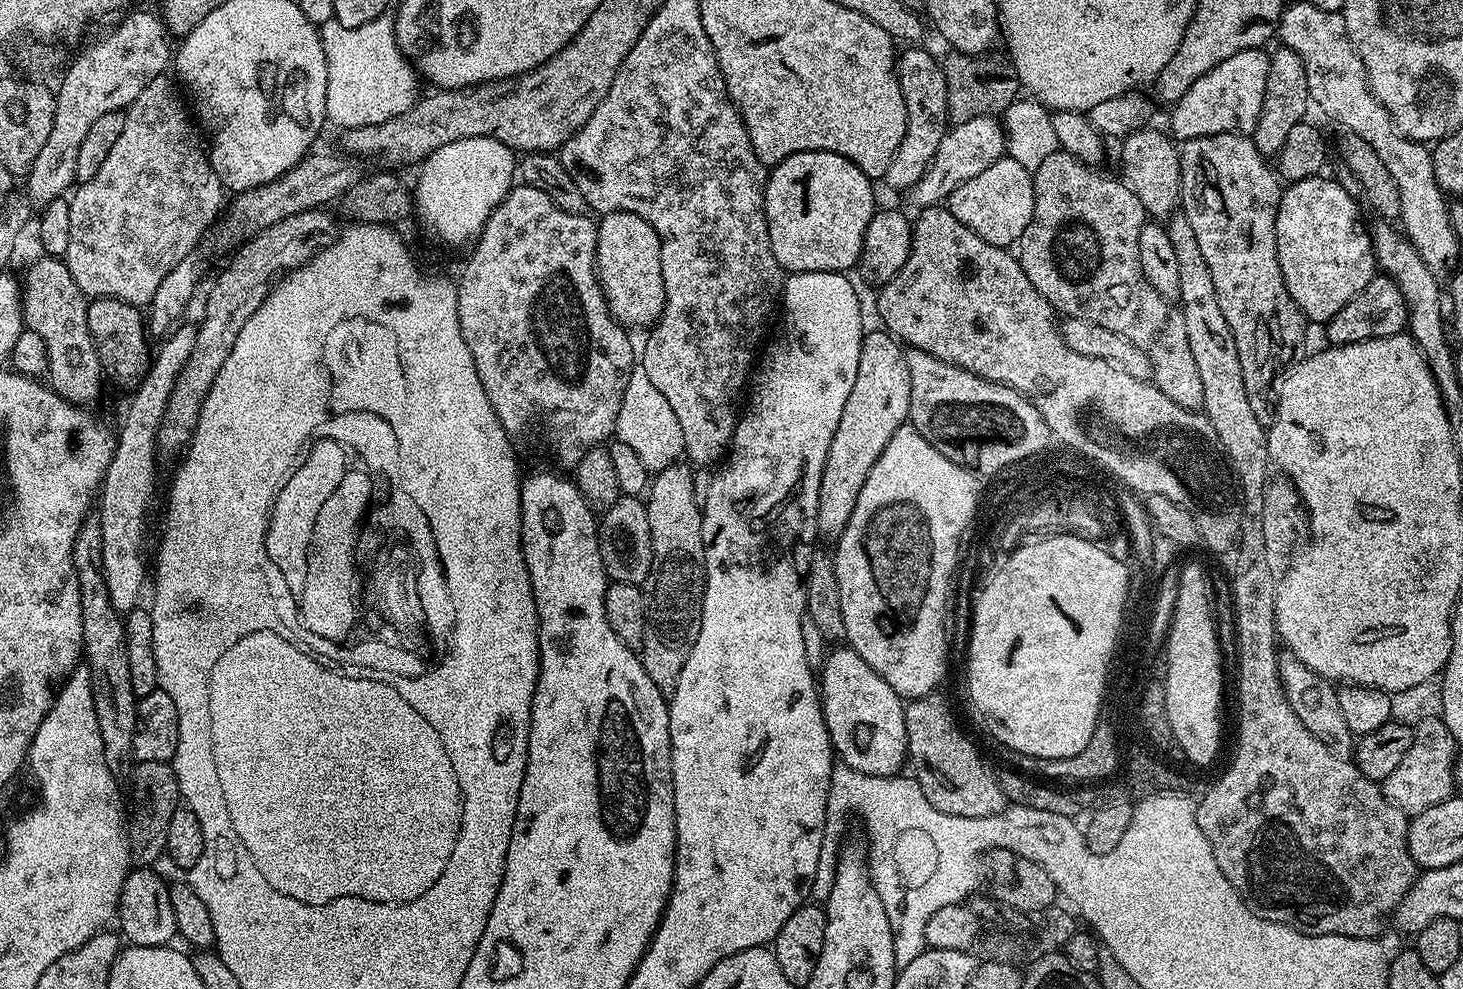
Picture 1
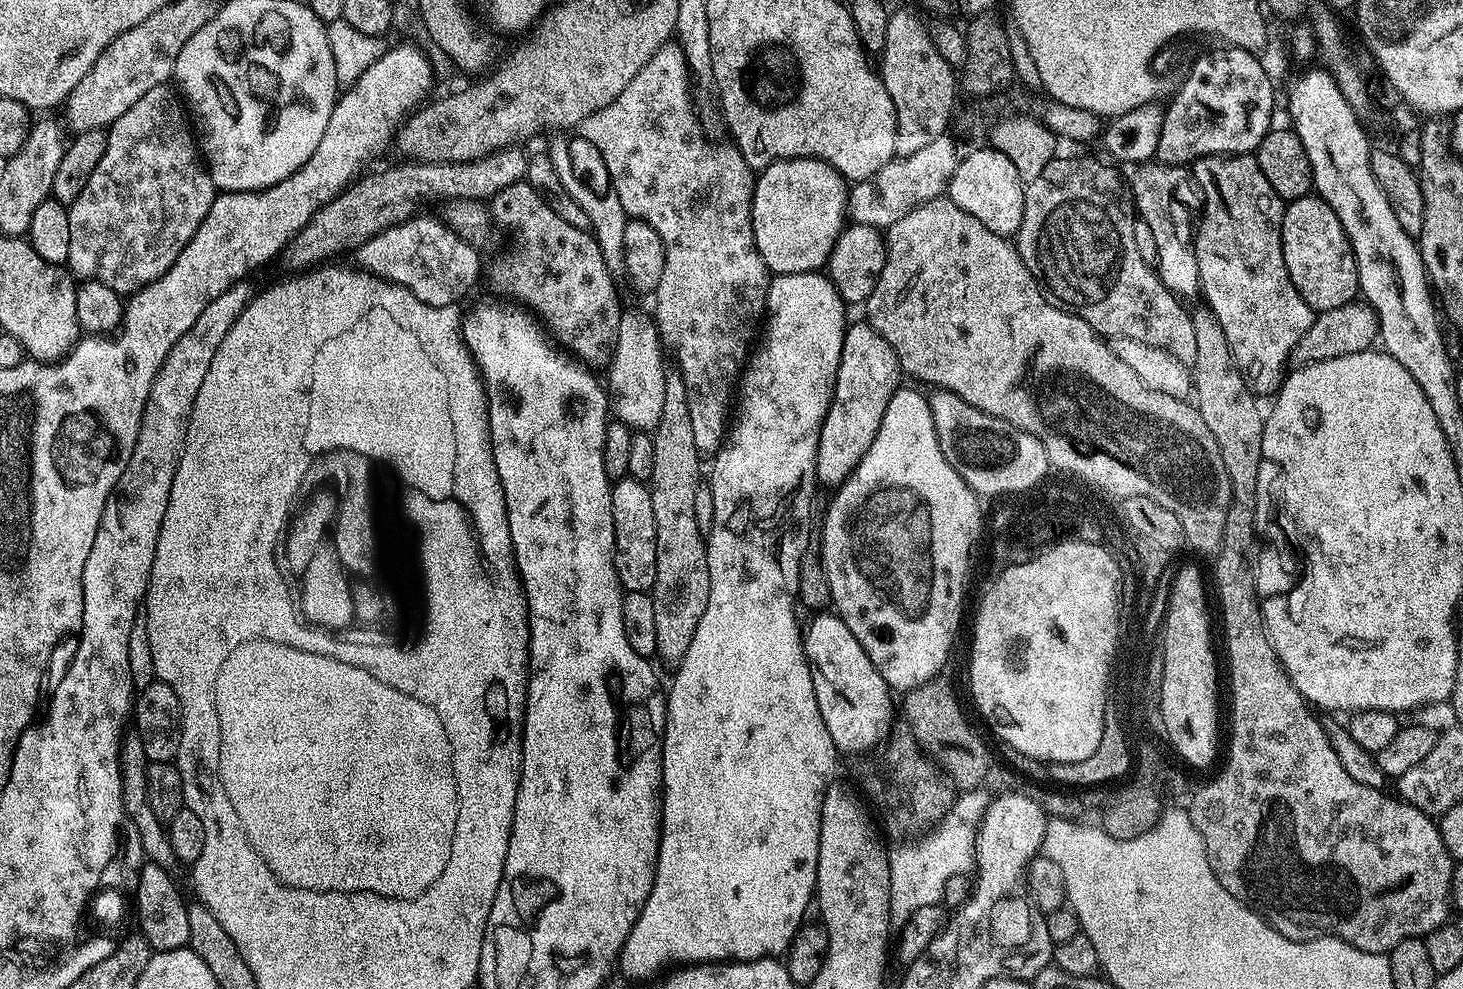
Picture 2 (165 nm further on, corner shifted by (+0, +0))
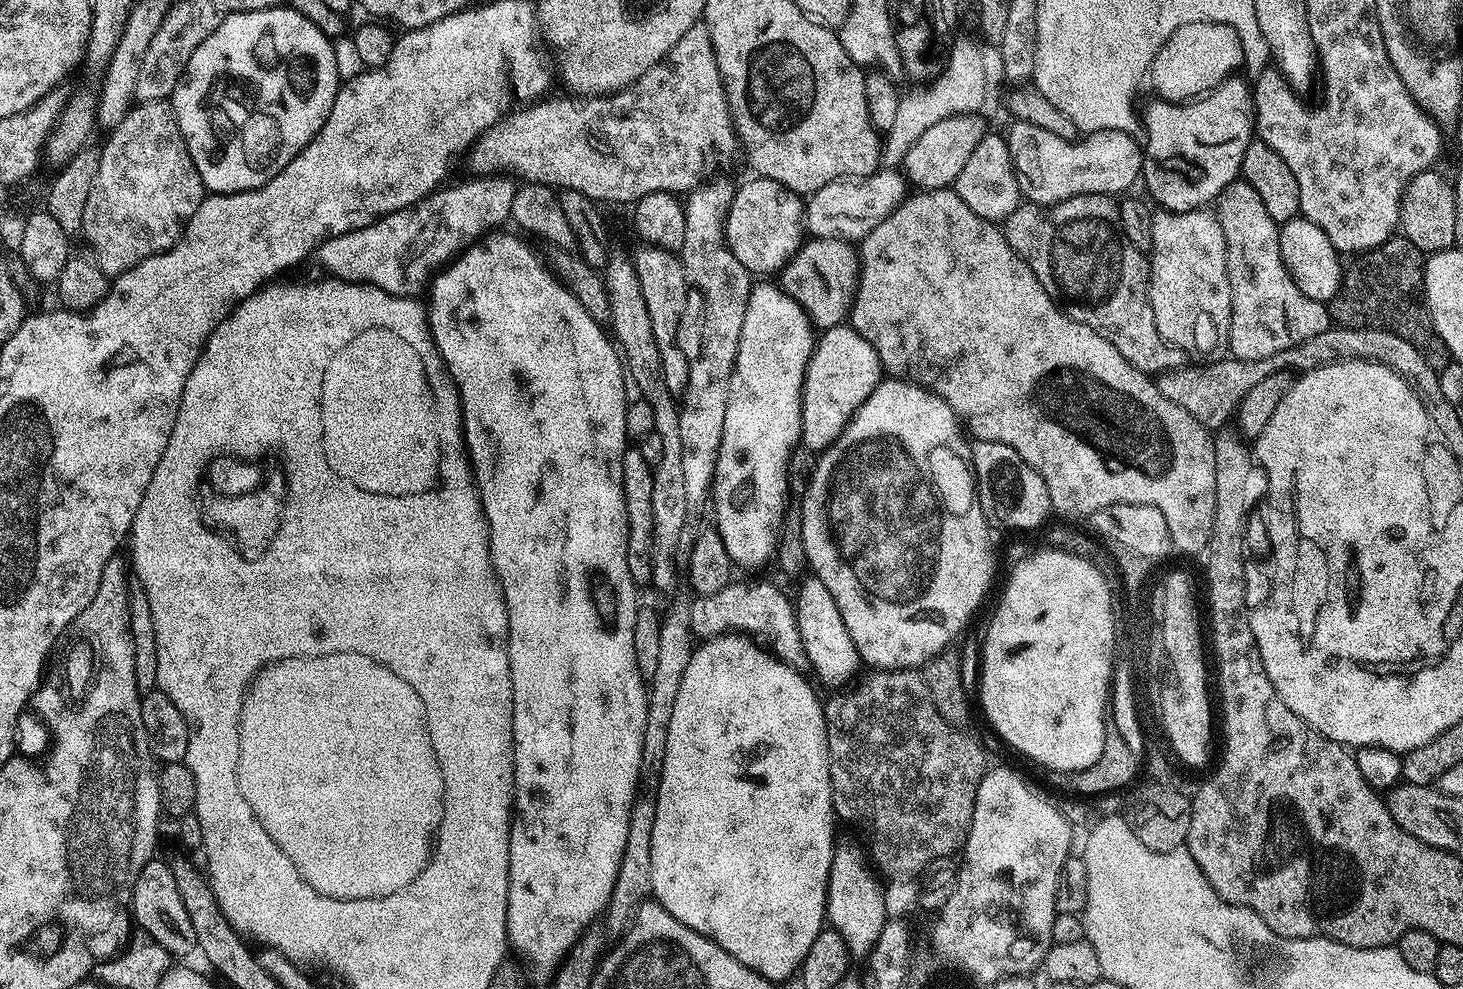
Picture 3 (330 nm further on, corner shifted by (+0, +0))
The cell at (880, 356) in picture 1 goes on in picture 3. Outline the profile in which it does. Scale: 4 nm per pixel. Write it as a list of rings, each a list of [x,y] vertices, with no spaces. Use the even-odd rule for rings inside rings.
[[[847,323],[823,329],[804,372],[800,444],[813,454],[827,450],[851,422],[862,402],[866,402],[866,398],[874,394],[881,379],[882,369],[878,354],[874,346],[870,346],[870,342],[866,342],[866,338],[858,334],[858,330]]]

